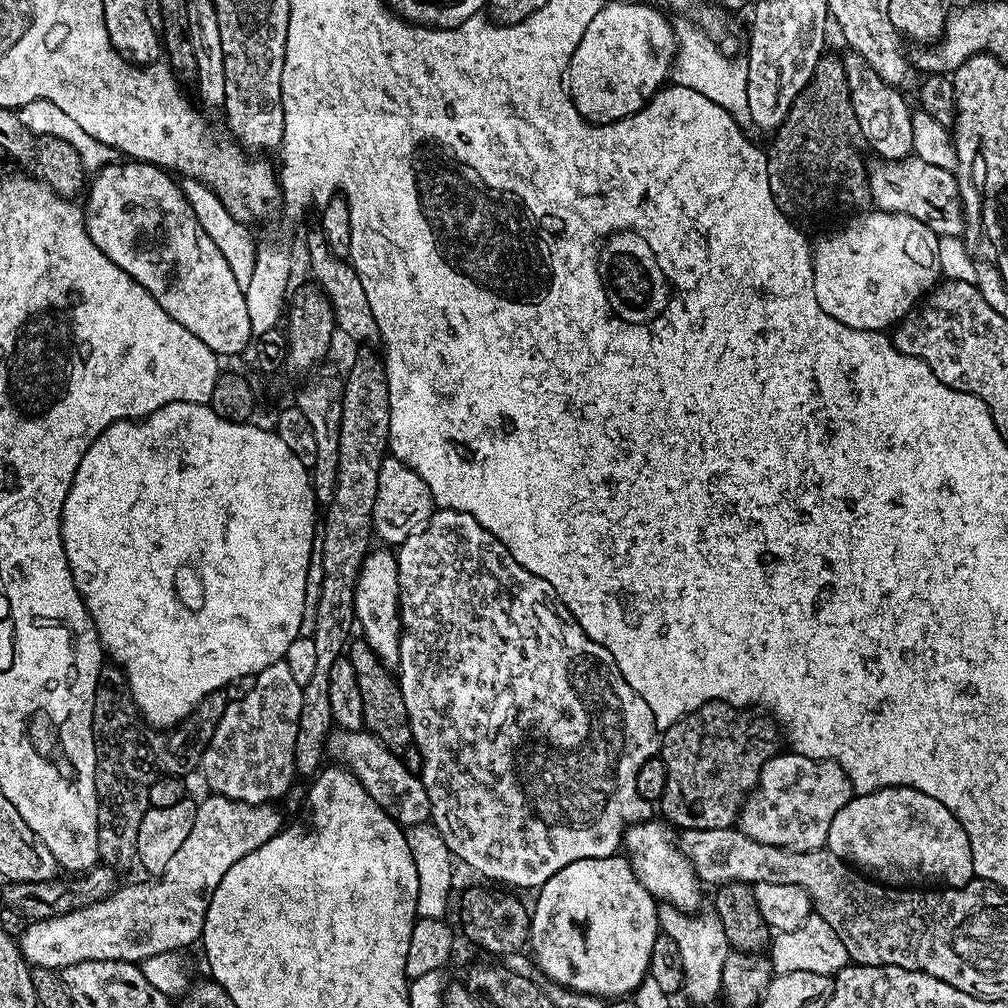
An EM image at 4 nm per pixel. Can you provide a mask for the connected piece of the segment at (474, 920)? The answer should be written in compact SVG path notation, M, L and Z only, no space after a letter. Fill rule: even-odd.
M484 886L484 887L488 887L488 888L468 888L465 890L464 893L461 894L460 896L460 928L459 928L459 931L462 933L462 936L463 936L463 932L464 931L464 936L466 939L469 940L470 943L472 944L477 944L478 947L481 948L482 951L484 952L489 952L490 955L492 956L489 956L489 957L492 957L492 958L504 958L504 957L500 957L500 956L512 956L515 954L515 952L520 952L523 950L524 948L524 951L525 949L527 949L529 947L529 944L530 944L530 933L531 933L531 930L532 930L532 918L531 918L531 915L530 915L530 908L529 908L529 905L526 903L525 905L523 904L522 901L519 900L518 897L516 896L511 896L512 895L516 895L516 894L513 894L511 891L508 891L508 890L501 890L499 887L496 887L496 886Z

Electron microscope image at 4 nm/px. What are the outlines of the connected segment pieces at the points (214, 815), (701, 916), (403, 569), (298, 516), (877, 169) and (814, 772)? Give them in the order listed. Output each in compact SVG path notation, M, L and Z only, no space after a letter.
M208 794L196 805L194 827L182 847L170 858L166 870L155 878L149 879L149 884L128 884L120 886L112 895L102 898L82 909L45 920L33 920L18 938L20 953L29 965L38 968L69 968L78 962L91 960L130 960L143 962L151 956L163 952L184 950L187 944L201 939L204 934L206 910L210 906L210 898L214 890L218 890L218 882L238 858L246 858L250 850L262 846L271 836L275 836L282 827L280 812L272 804L247 804L231 800L225 796Z
M661 903L658 906L659 924L663 935L674 939L678 945L678 952L683 962L683 995L687 995L696 1004L706 1004L721 993L722 968L729 954L728 939L722 929L722 922L713 911L687 913L683 909L674 907L672 904Z
M442 508L433 511L432 517L428 519L428 523L423 525L419 532L410 534L410 538L406 538L403 544L399 545L396 552L396 561L398 562L398 586L400 587L400 663L398 665L398 683L402 690L402 698L406 702L406 710L410 714L413 745L422 754L422 770L419 775L423 779L426 786L426 794L430 798L430 806L432 807L430 823L432 827L438 830L438 834L442 834L442 838L446 842L448 849L452 851L453 857L459 863L461 860L462 863L469 864L478 875L485 876L488 879L485 881L495 882L500 886L511 886L513 889L532 888L531 890L536 890L539 889L540 885L547 882L551 876L558 874L558 870L570 866L570 862L578 862L586 858L606 858L607 856L617 855L626 829L631 825L649 819L650 816L650 812L648 812L648 808L650 808L649 801L640 797L636 789L636 783L638 782L638 770L642 770L642 762L653 759L657 755L658 729L654 722L654 714L650 714L650 706L646 706L644 699L628 685L626 678L622 678L622 674L618 670L610 650L598 646L598 642L594 642L588 637L582 630L582 626L578 626L578 622L570 614L567 606L556 599L556 591L552 589L550 582L530 574L530 570L526 570L518 562L514 562L510 550L506 550L506 546L502 546L502 542L498 542L498 538L494 538L494 534L490 534L490 530L483 528L468 512L459 512L453 508Z
M170 402L139 420L119 420L114 422L109 428L102 430L102 434L98 434L98 438L94 438L90 450L86 450L86 454L82 454L82 462L78 462L78 470L74 474L74 482L66 494L66 502L62 506L62 522L60 525L62 526L62 546L66 550L66 562L70 562L70 574L74 578L74 586L80 591L80 597L84 599L84 605L98 630L98 638L105 650L107 659L115 667L123 670L128 689L136 703L137 712L140 713L147 724L151 724L157 730L167 730L176 727L211 692L227 689L228 684L234 682L234 678L257 676L262 670L266 670L270 665L276 664L284 658L286 650L290 650L290 642L294 642L294 638L301 636L302 606L306 602L306 574L310 566L312 547L318 539L318 505L316 503L316 495L312 489L309 465L298 462L298 458L294 458L294 454L290 454L290 449L286 447L286 442L282 442L282 438L278 438L278 434L271 427L259 428L256 422L246 424L230 422L226 418L218 418L218 414L214 414L214 410L208 404L195 404L194 402Z
M916 155L904 160L877 159L868 169L868 194L873 204L882 212L901 212L922 222L937 236L965 235L966 217L964 203L960 200L960 187L952 172L940 166L930 166Z
M791 750L781 751L762 766L755 788L740 807L738 827L746 838L795 852L819 852L828 843L834 814L852 800L854 793L846 770L829 760L806 758Z

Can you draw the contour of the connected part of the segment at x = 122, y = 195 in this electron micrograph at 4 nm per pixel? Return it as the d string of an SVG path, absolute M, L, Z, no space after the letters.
M143 162L124 163L128 164L107 164L93 175L96 176L93 180L91 177L87 189L88 204L83 205L84 228L88 231L90 242L94 242L94 246L98 246L98 250L102 250L102 254L114 262L114 266L126 270L134 282L147 290L154 302L158 302L158 306L162 306L162 310L174 318L174 322L186 326L190 334L206 342L217 357L239 357L250 343L252 334L244 290L239 288L228 262L196 221L183 189L172 181L175 179L165 169Z

